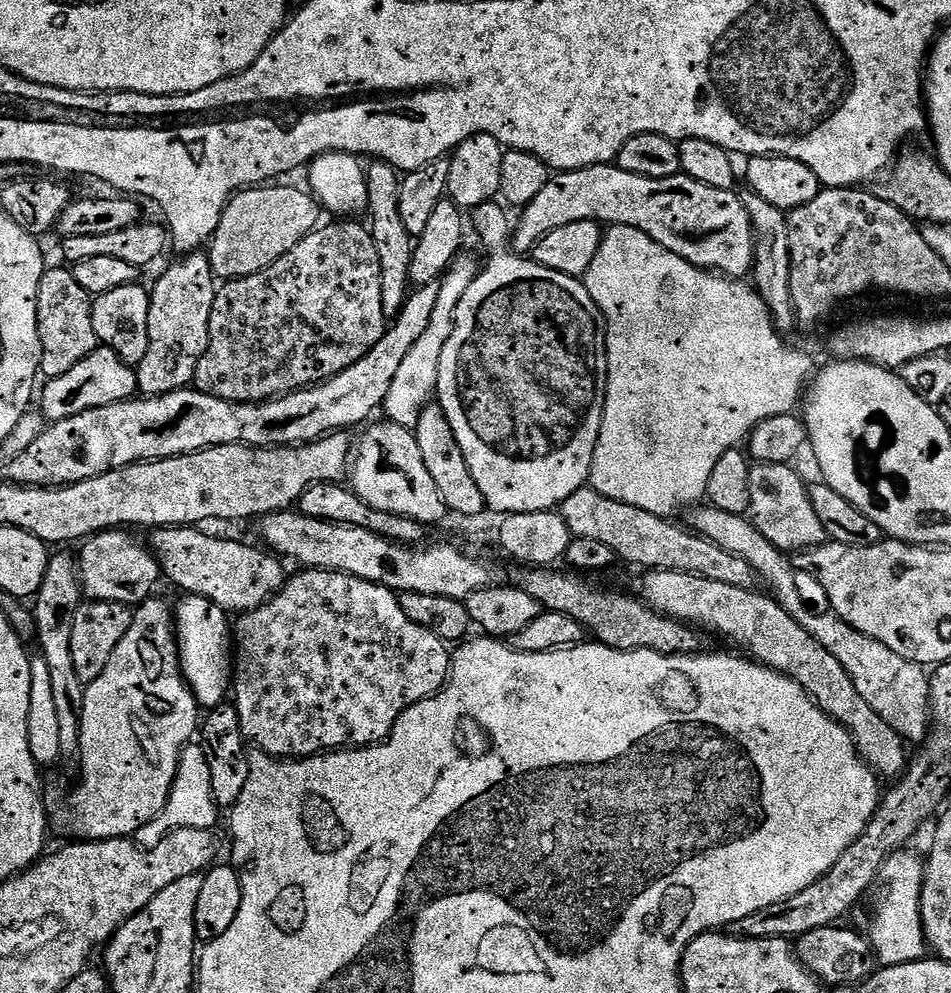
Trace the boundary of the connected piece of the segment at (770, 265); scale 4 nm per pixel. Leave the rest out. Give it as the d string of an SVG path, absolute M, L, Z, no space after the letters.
M750 190L741 191L739 197L744 203L744 209L750 218L752 227L754 258L750 276L754 281L756 293L762 298L762 302L766 302L773 324L781 333L788 334L792 327L797 327L798 321L796 307L790 294L792 255L790 254L790 230L787 215L781 208L770 206L770 202L766 202L764 198L758 198L758 194L754 194Z

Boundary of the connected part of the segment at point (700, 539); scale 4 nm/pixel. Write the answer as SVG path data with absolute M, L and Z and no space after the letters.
M590 486L579 488L558 509L575 538L590 538L603 542L614 550L621 561L637 564L640 570L658 572L689 572L702 578L710 578L710 582L726 582L726 586L738 586L742 590L753 590L757 587L758 577L754 566L746 562L746 558L738 558L738 554L730 554L730 550L722 550L714 542L710 542L700 533L679 528L671 519L646 514L646 510L638 510L634 506L626 506L626 502L614 502L614 498L606 498L598 494Z

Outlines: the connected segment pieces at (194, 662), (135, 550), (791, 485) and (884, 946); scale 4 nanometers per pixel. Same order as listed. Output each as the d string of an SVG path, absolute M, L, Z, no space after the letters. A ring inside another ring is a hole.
M185 595L174 610L174 627L180 649L180 670L196 695L201 709L211 710L225 703L230 692L230 616L201 596ZM229 620L229 624L228 624Z
M109 530L98 532L94 536L89 536L83 541L81 552L78 552L78 563L80 565L80 583L82 592L89 601L105 600L115 604L127 604L129 606L139 606L153 595L152 587L156 583L161 583L162 573L160 563L152 555L147 547L144 548L132 536L127 536L124 530Z
M753 463L750 470L750 519L775 548L785 554L813 549L825 543L822 518L814 510L808 497L809 485L795 472L792 464Z
M901 850L893 853L885 861L882 869L882 880L884 889L880 892L880 897L876 900L876 913L872 916L872 925L866 929L869 942L872 943L872 950L876 954L876 959L881 965L889 964L909 964L915 960L923 960L926 956L926 941L924 939L924 927L920 917L920 891L924 881L924 864L916 856L911 856L910 851Z

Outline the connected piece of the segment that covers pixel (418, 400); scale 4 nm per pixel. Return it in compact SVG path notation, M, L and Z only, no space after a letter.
M461 254L452 262L452 267L445 273L444 279L439 283L438 302L434 302L434 314L430 314L430 326L414 346L410 346L410 354L398 366L398 375L394 378L390 391L386 393L382 405L387 419L393 424L403 428L415 429L418 426L418 418L422 418L422 410L433 399L436 383L438 382L438 370L442 362L442 350L446 350L446 342L452 333L452 317L456 314L458 302L462 302L462 294L470 290L470 282L474 282L478 271L478 263L472 256Z

